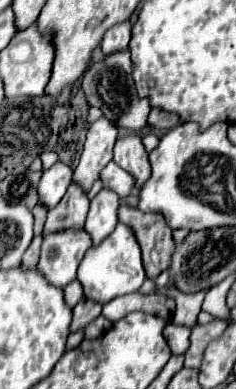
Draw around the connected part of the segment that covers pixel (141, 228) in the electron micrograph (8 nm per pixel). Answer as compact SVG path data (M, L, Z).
M120 206L118 220L134 230L136 240L142 248L142 262L148 278L156 278L162 270L170 268L174 240L172 228L166 226L162 214L150 214L138 208Z

